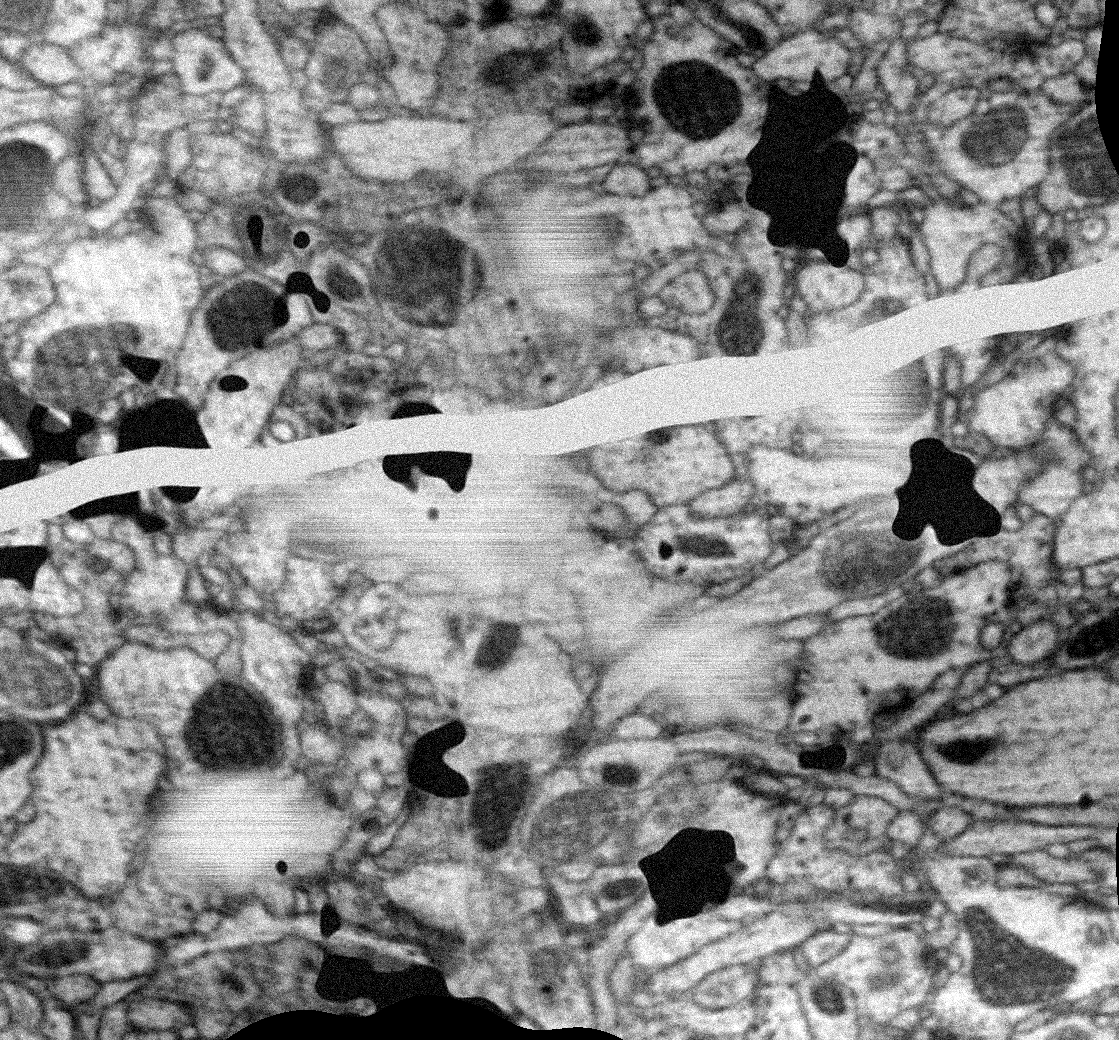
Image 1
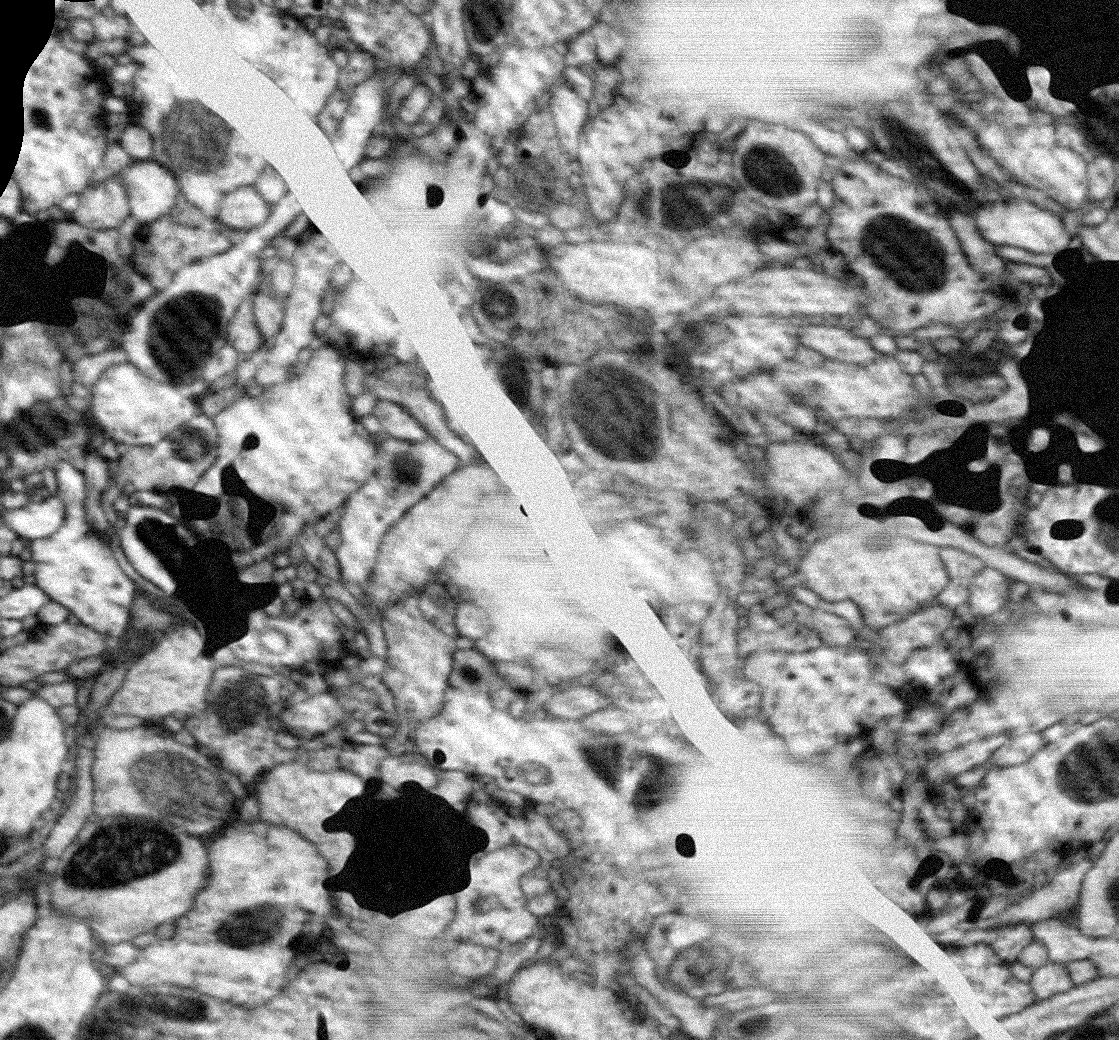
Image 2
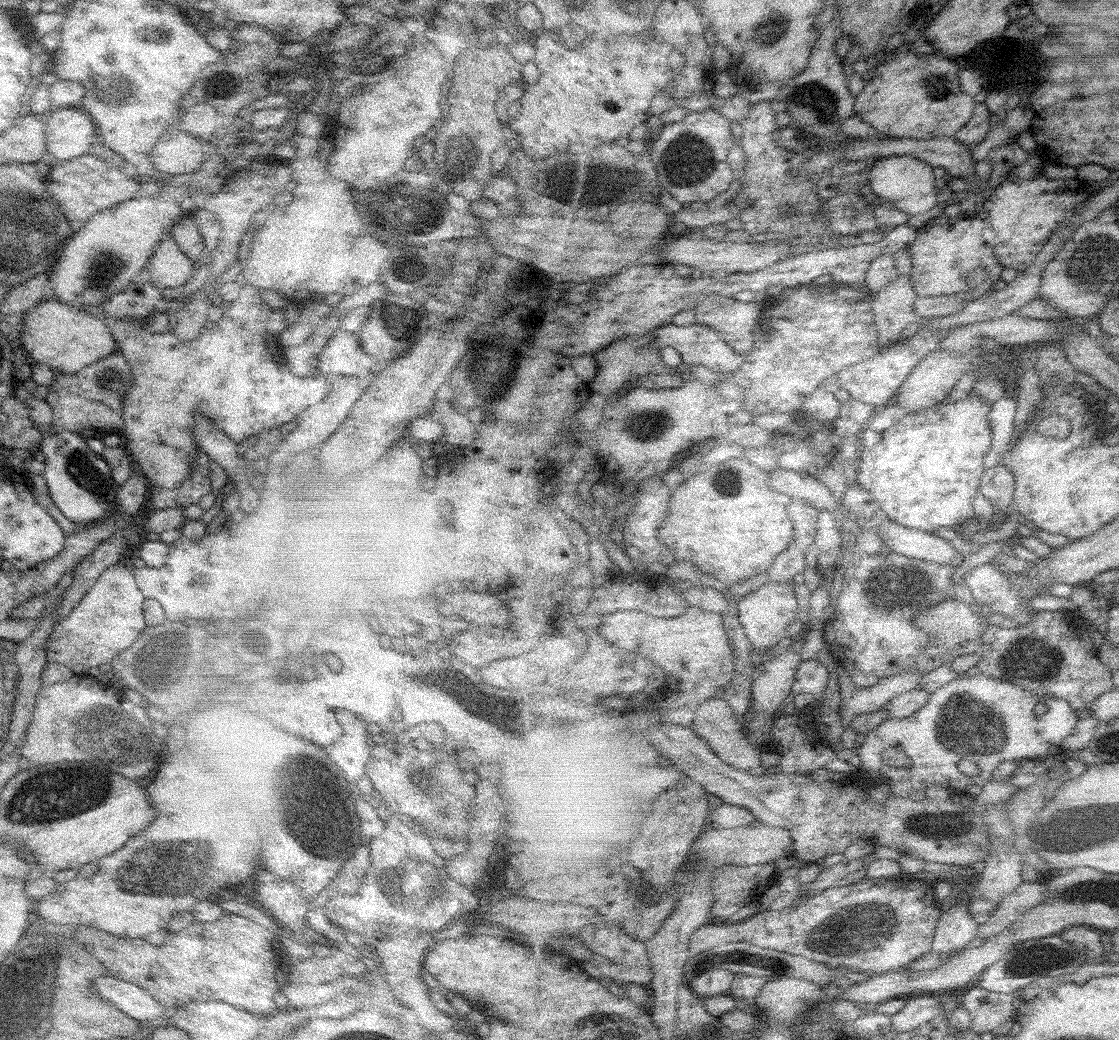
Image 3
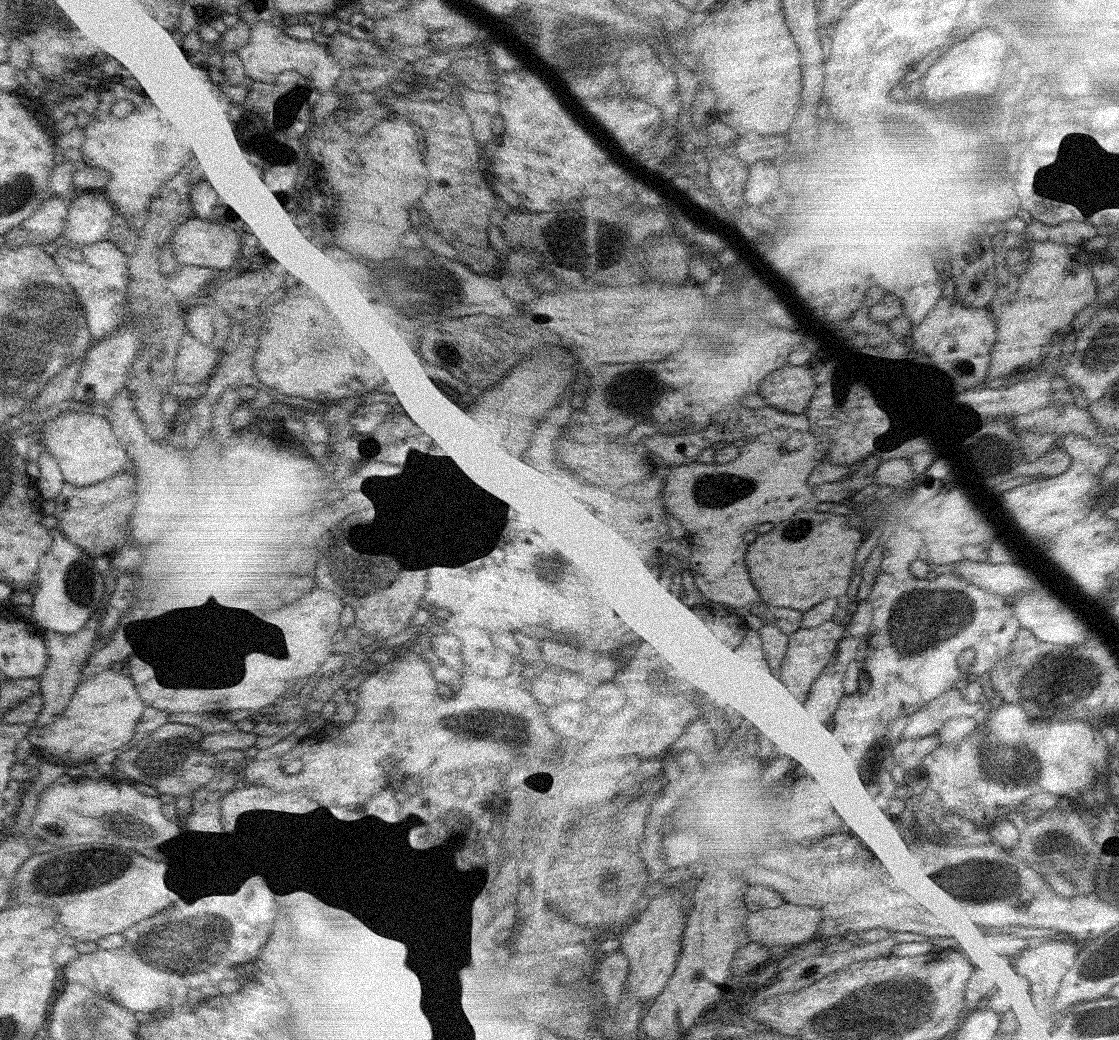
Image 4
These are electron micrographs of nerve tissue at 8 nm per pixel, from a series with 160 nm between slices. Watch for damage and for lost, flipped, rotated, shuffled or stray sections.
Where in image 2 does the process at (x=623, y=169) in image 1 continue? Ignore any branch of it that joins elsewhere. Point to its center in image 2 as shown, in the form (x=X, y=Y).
(x=835, y=343)

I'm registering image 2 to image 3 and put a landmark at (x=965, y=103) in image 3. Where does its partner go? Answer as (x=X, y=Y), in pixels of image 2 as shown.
(x=1076, y=159)

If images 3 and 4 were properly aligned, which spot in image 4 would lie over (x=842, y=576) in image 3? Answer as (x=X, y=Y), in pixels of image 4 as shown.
(x=882, y=603)

